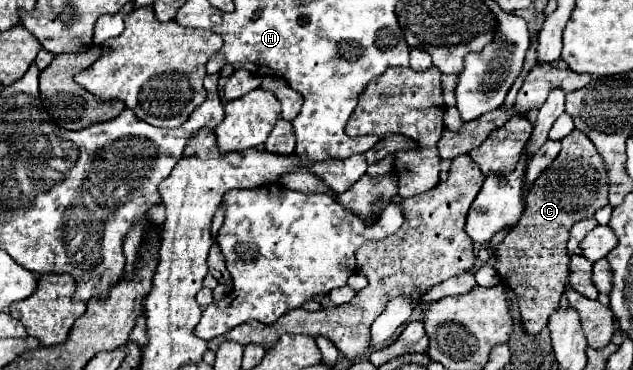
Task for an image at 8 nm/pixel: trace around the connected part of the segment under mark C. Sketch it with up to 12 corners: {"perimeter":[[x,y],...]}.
{"perimeter":[[573,130],[497,246],[529,334],[569,276],[573,224],[609,204],[607,168]]}

